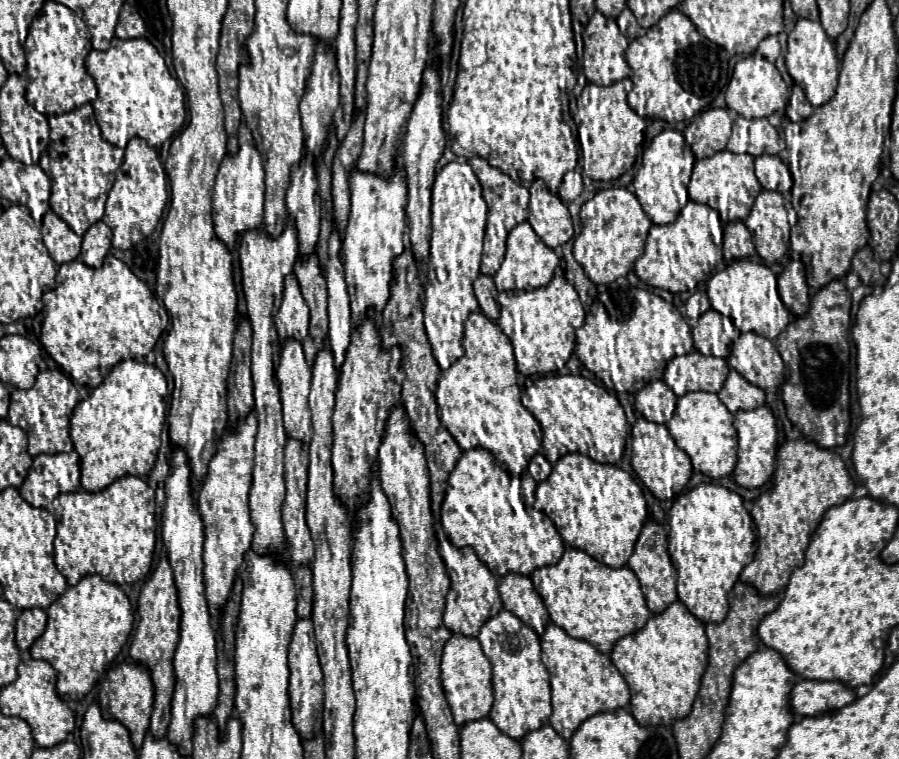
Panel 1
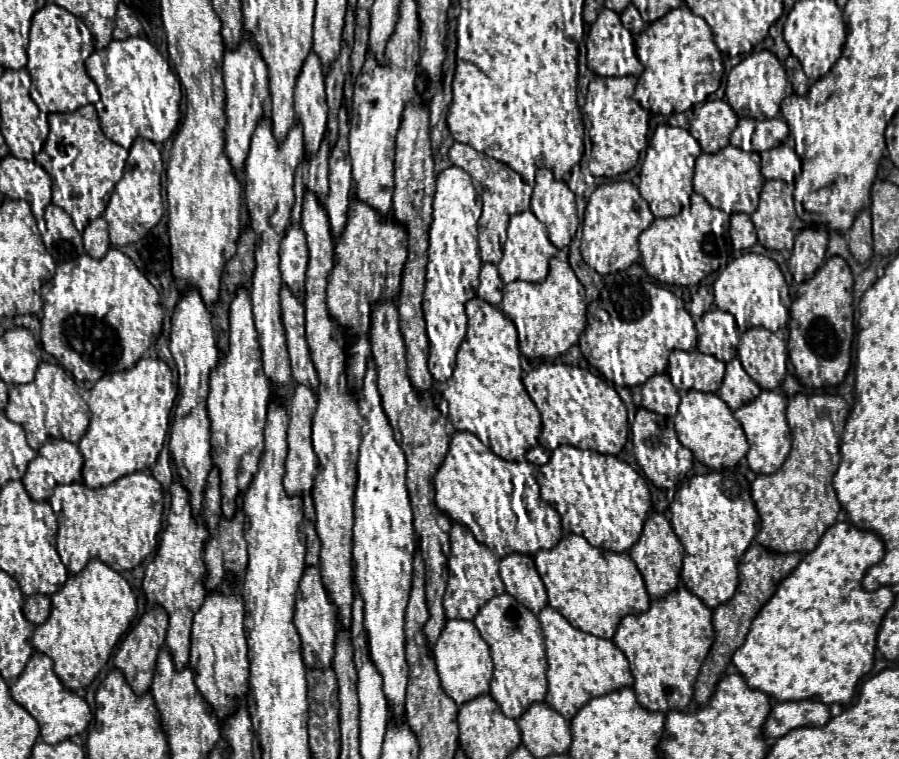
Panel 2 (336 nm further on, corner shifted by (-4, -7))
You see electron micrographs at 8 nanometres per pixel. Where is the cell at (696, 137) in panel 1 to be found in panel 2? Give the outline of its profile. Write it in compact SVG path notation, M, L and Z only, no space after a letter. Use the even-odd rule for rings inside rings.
M712 100L694 110L690 134L698 140L702 152L714 154L730 144L728 140L736 124L738 116L730 108L730 104L726 100Z

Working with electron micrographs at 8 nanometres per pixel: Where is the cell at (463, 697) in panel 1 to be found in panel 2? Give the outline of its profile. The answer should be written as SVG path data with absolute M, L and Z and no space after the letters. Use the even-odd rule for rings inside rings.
M448 620L434 646L434 660L436 660L436 670L438 670L438 676L442 682L442 690L458 706L490 692L490 680L492 680L492 672L494 672L492 658L490 658L488 644L482 640L474 622Z

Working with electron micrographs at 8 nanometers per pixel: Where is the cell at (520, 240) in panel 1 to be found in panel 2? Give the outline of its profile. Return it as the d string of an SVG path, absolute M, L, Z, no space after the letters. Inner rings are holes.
M522 212L510 218L508 226L508 240L504 244L504 256L498 264L498 272L504 284L510 284L514 280L524 280L524 282L540 282L548 276L550 260L556 256L556 246L548 240L544 224L530 212Z

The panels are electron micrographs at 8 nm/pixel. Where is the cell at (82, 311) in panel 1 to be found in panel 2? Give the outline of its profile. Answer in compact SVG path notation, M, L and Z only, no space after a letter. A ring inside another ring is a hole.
M108 248L106 256L104 256L102 260L94 260L94 258L90 258L88 254L84 254L84 256L76 258L76 260L72 260L72 262L62 262L62 264L58 264L54 278L52 278L50 282L46 282L44 288L42 288L42 300L44 300L44 318L42 318L42 322L40 322L40 324L42 324L42 334L40 334L42 346L44 346L44 350L46 350L48 354L52 354L52 356L60 362L60 366L62 366L64 370L68 370L68 372L74 376L74 380L78 380L78 382L84 382L84 380L96 382L96 380L100 380L100 378L106 376L106 374L132 368L132 366L136 364L136 360L140 360L142 354L144 354L150 346L156 344L156 340L158 340L158 336L160 336L160 332L162 332L164 308L162 308L162 304L160 304L160 296L158 296L156 288L146 280L146 276L142 276L142 274L138 272L138 268L134 266L134 262L132 262L126 254L122 254L118 248Z

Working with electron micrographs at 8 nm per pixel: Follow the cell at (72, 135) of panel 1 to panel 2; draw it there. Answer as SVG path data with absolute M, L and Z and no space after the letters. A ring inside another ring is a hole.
M92 104L70 114L50 114L48 124L50 134L44 148L36 156L36 162L52 176L52 202L68 212L74 226L82 232L88 222L104 214L114 186L124 174L128 150L102 134L100 120Z

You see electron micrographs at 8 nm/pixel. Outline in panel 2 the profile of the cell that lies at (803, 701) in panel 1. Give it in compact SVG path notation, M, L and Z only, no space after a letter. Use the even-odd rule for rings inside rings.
M818 700L778 702L766 718L764 732L770 738L780 738L794 728L824 726L830 720L830 708Z

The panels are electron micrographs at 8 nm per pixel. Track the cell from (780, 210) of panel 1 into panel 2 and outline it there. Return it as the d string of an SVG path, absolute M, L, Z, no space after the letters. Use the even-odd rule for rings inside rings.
M768 180L762 188L760 194L760 204L758 210L752 214L752 222L758 232L758 242L764 248L778 250L778 252L790 252L793 249L795 230L792 227L794 220L797 218L793 199L794 184L788 186L780 180Z

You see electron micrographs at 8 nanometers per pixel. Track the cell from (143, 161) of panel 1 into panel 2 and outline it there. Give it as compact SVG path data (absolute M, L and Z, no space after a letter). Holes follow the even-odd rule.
M136 138L130 156L126 160L124 176L116 184L110 202L104 212L104 220L108 222L110 230L110 242L116 248L122 248L132 242L140 242L162 218L164 214L164 204L160 196L160 176L164 172L162 155L156 144L152 144L146 138Z

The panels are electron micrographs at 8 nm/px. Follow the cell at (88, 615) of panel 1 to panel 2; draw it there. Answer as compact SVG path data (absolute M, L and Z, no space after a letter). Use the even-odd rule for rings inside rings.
M90 560L88 566L80 574L68 576L66 584L56 594L52 594L52 612L44 624L36 626L34 636L32 636L32 646L38 652L44 652L46 656L52 658L54 672L60 678L60 682L68 690L76 692L76 690L86 688L96 678L96 674L106 666L114 646L124 636L124 632L130 628L136 616L137 598L130 584L118 572L108 568L104 562Z

